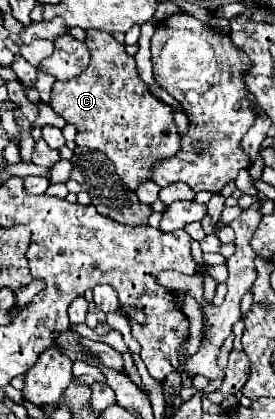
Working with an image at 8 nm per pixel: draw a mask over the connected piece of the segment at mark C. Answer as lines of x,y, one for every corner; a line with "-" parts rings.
88,30
86,46
90,50
90,66
72,80
56,80
50,106
68,124
78,128
78,146
104,152
116,166
116,174
122,182
130,190
136,190
140,182
150,180
150,168
156,160
172,158
180,152
174,108
150,92
148,84
138,76
134,56
130,56
126,46
116,42
112,34

